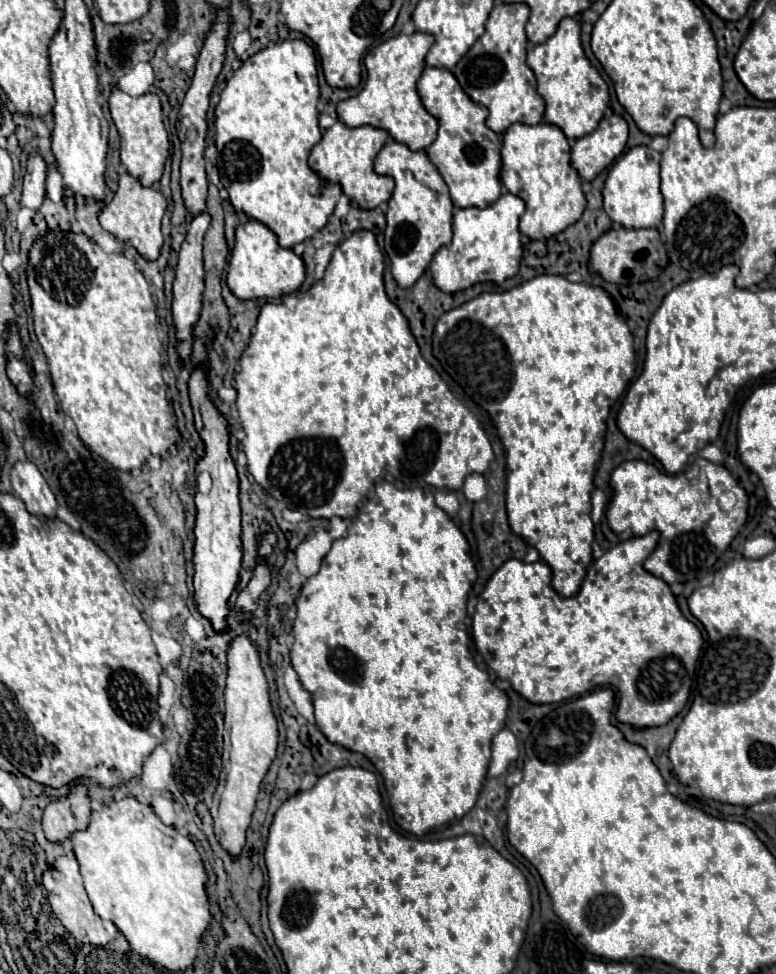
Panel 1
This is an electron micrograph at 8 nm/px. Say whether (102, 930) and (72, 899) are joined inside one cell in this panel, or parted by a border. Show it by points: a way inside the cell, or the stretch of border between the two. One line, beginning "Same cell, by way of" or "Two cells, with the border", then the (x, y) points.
Same cell, by way of (101, 930)

